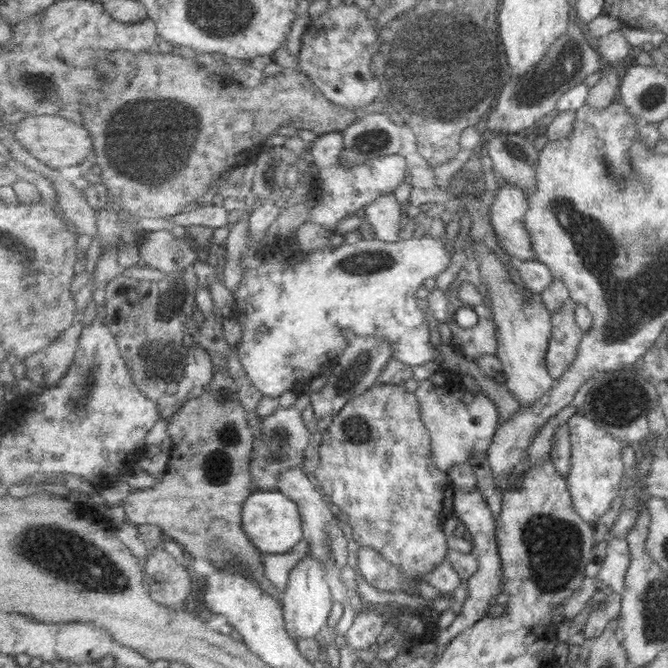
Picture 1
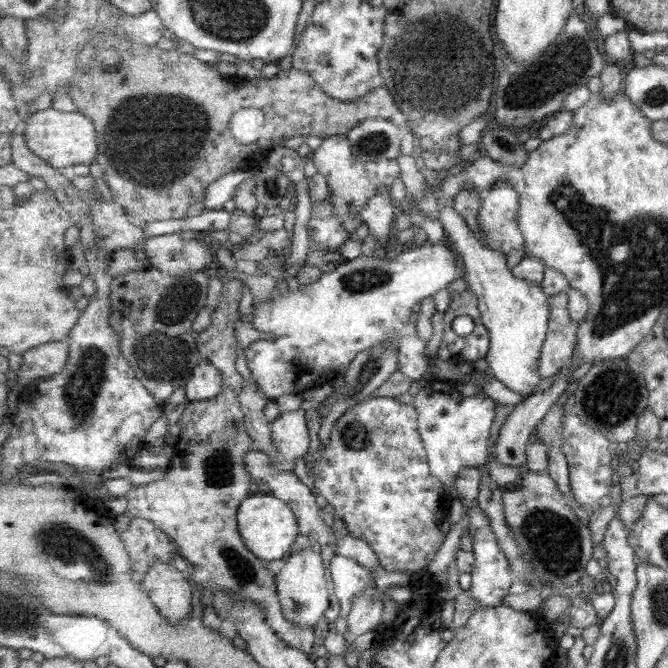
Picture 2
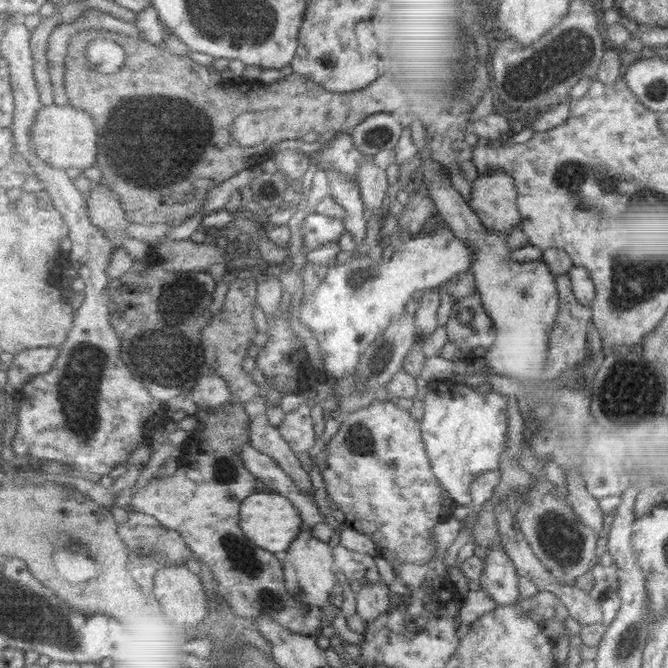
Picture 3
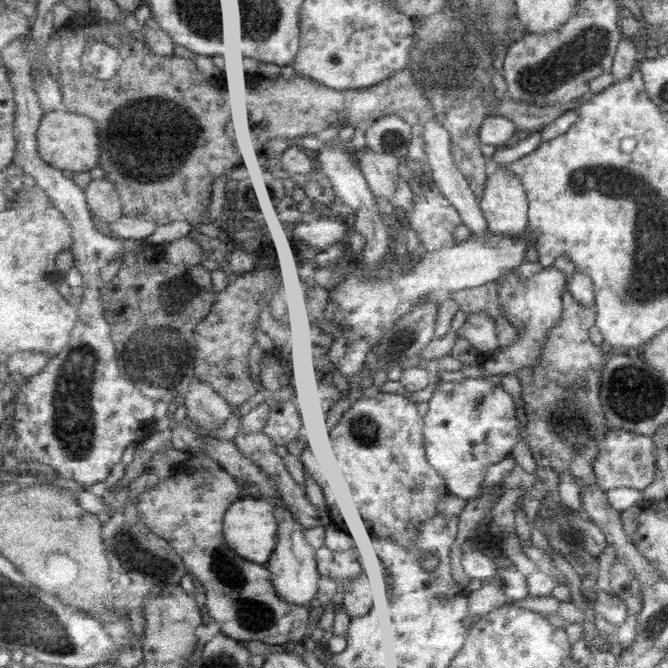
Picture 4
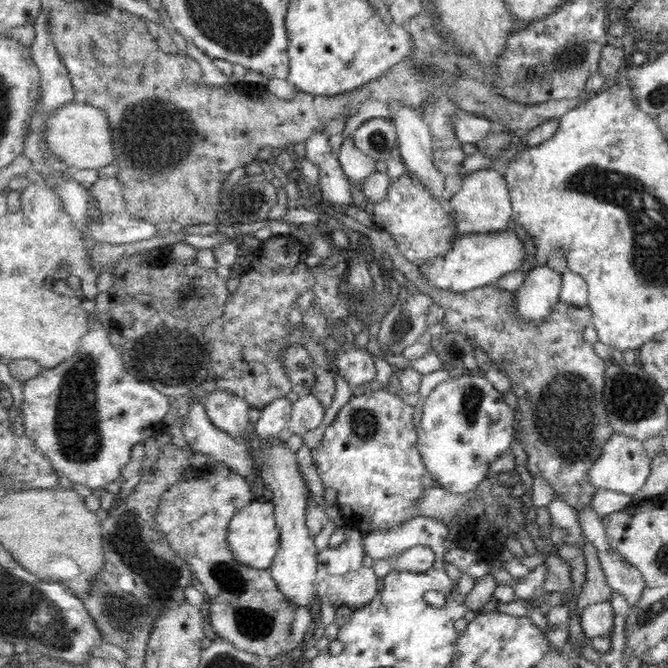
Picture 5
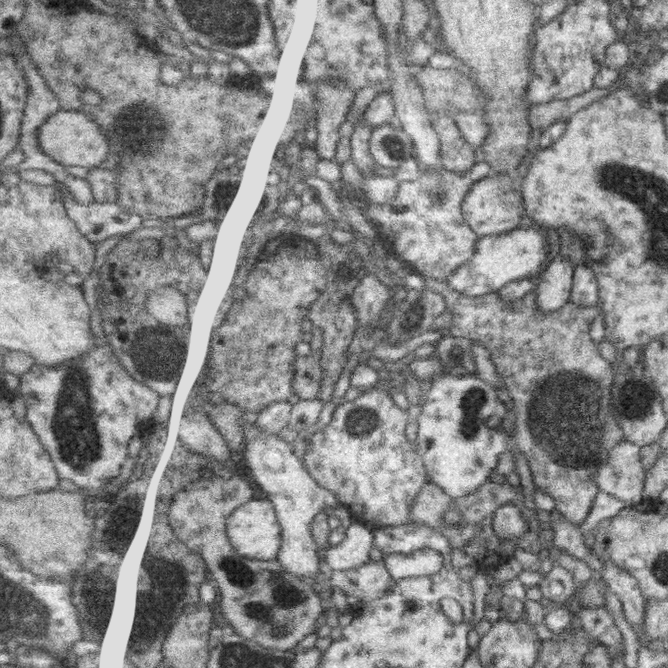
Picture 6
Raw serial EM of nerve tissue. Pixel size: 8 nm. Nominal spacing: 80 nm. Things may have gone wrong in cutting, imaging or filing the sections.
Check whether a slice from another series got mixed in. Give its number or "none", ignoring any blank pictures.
none

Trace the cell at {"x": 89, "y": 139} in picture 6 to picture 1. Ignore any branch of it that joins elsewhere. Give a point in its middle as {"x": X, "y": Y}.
{"x": 57, "y": 142}

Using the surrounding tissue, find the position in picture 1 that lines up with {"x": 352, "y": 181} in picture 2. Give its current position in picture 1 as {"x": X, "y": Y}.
{"x": 351, "y": 174}

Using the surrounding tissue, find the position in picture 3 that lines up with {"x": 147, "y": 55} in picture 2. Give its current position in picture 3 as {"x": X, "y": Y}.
{"x": 148, "y": 55}

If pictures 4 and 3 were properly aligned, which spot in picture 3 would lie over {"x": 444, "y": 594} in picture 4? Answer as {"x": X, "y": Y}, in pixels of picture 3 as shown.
{"x": 444, "y": 596}

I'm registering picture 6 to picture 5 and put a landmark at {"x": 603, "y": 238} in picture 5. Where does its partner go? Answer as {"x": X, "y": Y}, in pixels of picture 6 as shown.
{"x": 615, "y": 235}

